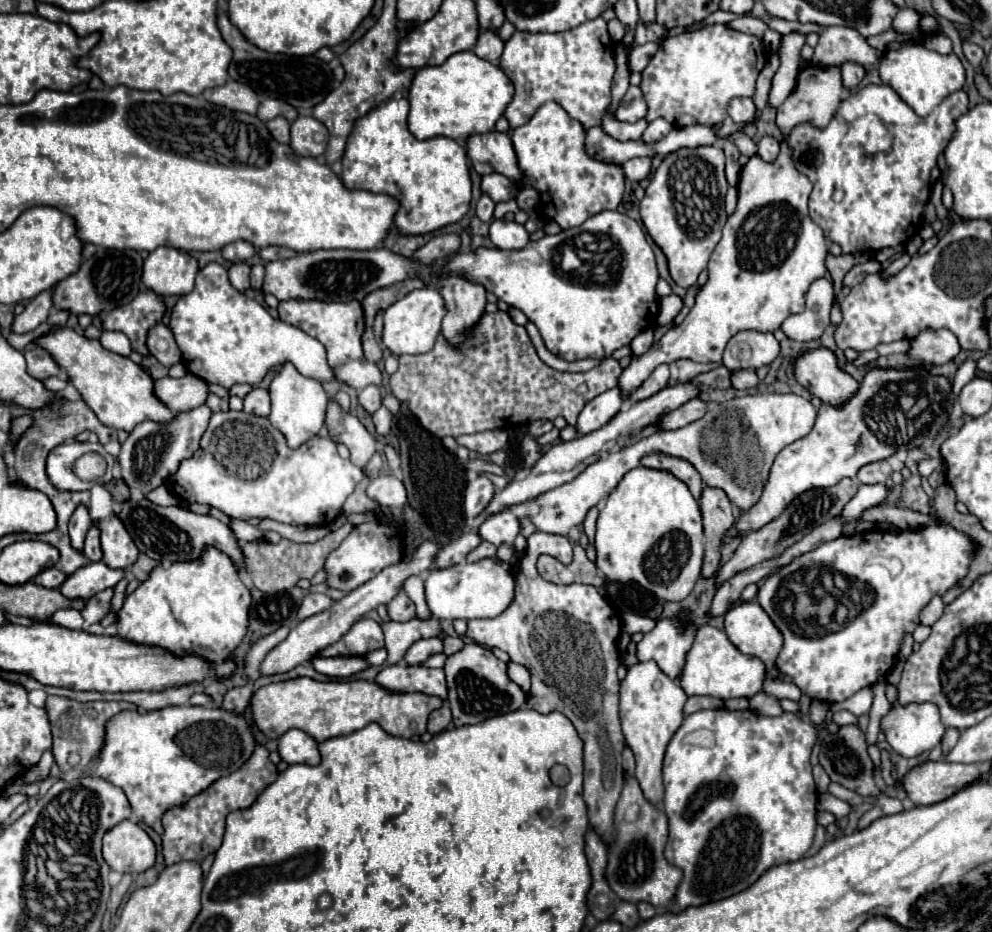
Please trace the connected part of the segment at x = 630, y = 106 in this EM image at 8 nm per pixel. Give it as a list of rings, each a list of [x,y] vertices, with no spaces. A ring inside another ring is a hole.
[[[632,87],[626,91],[626,95],[622,97],[622,101],[618,103],[616,111],[614,111],[614,119],[616,121],[624,121],[624,123],[634,123],[638,119],[646,117],[646,103],[644,103],[644,95],[640,91],[640,87]]]

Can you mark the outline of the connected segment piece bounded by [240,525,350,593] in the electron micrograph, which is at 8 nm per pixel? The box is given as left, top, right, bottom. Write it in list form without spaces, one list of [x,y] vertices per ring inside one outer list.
[[[344,525],[344,527],[328,533],[320,541],[306,543],[306,545],[296,545],[296,543],[290,543],[288,539],[282,539],[276,545],[268,543],[268,541],[246,541],[246,543],[240,545],[240,549],[242,549],[242,569],[252,579],[254,587],[258,587],[260,591],[268,591],[268,593],[286,591],[288,587],[294,587],[304,577],[312,579],[322,569],[328,551],[336,549],[340,545],[340,541],[346,537],[348,531],[350,531],[350,525]]]

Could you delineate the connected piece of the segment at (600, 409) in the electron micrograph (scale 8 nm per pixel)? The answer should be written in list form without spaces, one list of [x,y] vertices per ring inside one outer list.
[[[620,387],[600,393],[592,401],[588,401],[586,407],[582,409],[578,423],[576,423],[578,433],[584,435],[584,433],[592,433],[604,427],[620,409],[622,409],[622,389]]]

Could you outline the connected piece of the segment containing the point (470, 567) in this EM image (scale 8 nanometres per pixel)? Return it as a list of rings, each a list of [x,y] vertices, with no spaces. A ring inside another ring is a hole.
[[[488,557],[476,563],[460,563],[446,569],[432,569],[424,585],[428,609],[438,619],[494,619],[510,607],[516,591],[512,567],[498,557]]]

